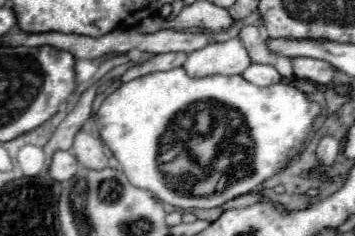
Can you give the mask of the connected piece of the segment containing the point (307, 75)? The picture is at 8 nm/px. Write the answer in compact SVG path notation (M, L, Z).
M296 57L294 59L294 75L298 79L306 79L318 85L328 85L334 77L334 67L322 59L310 59L310 57Z

